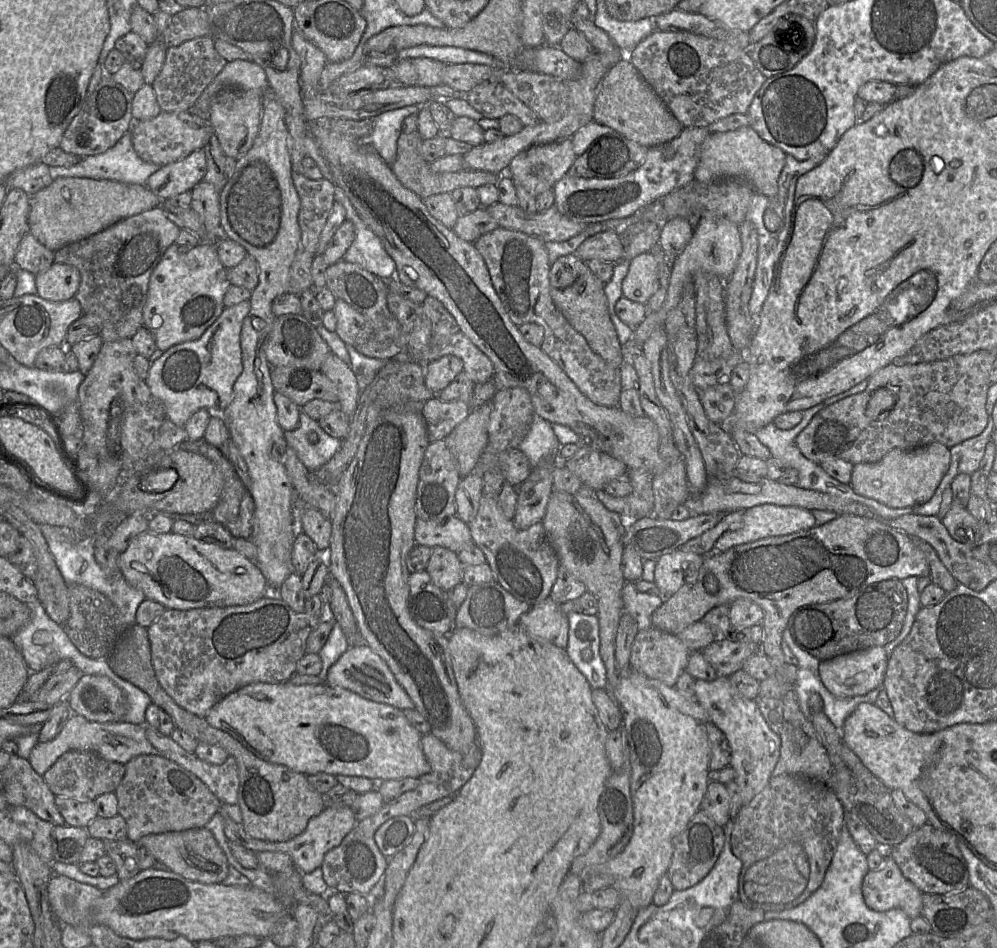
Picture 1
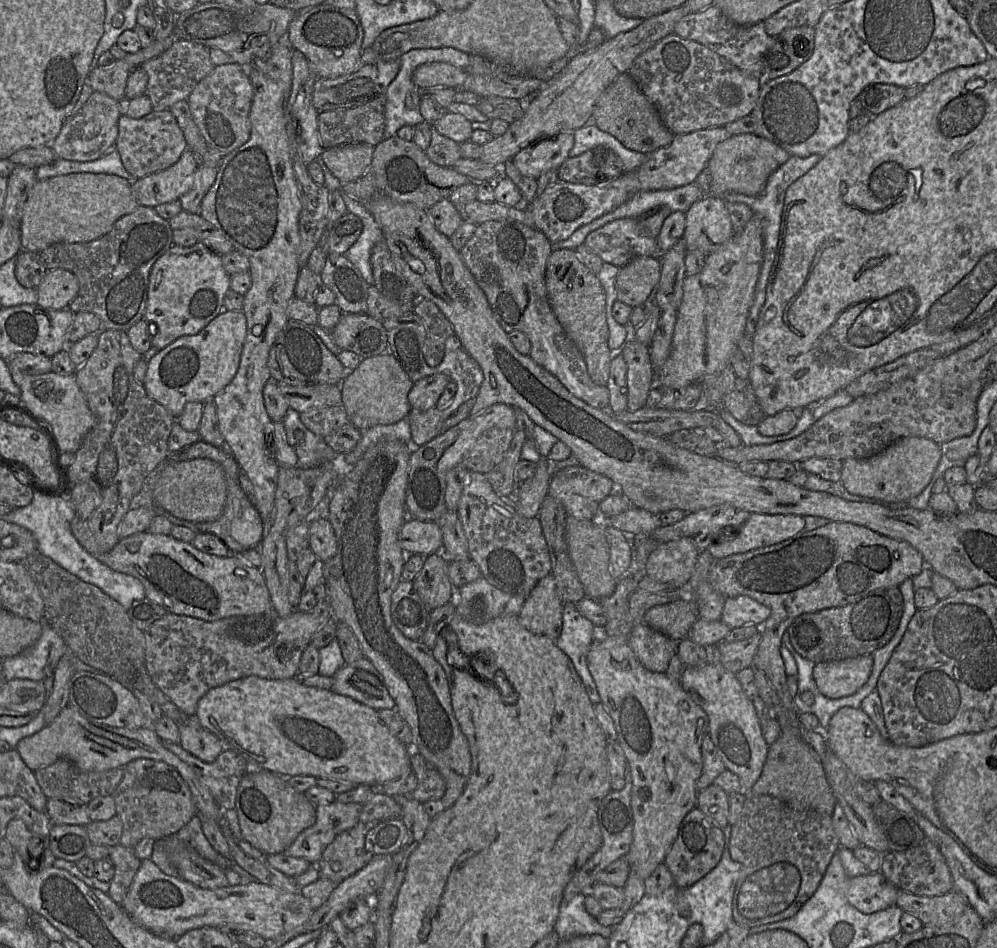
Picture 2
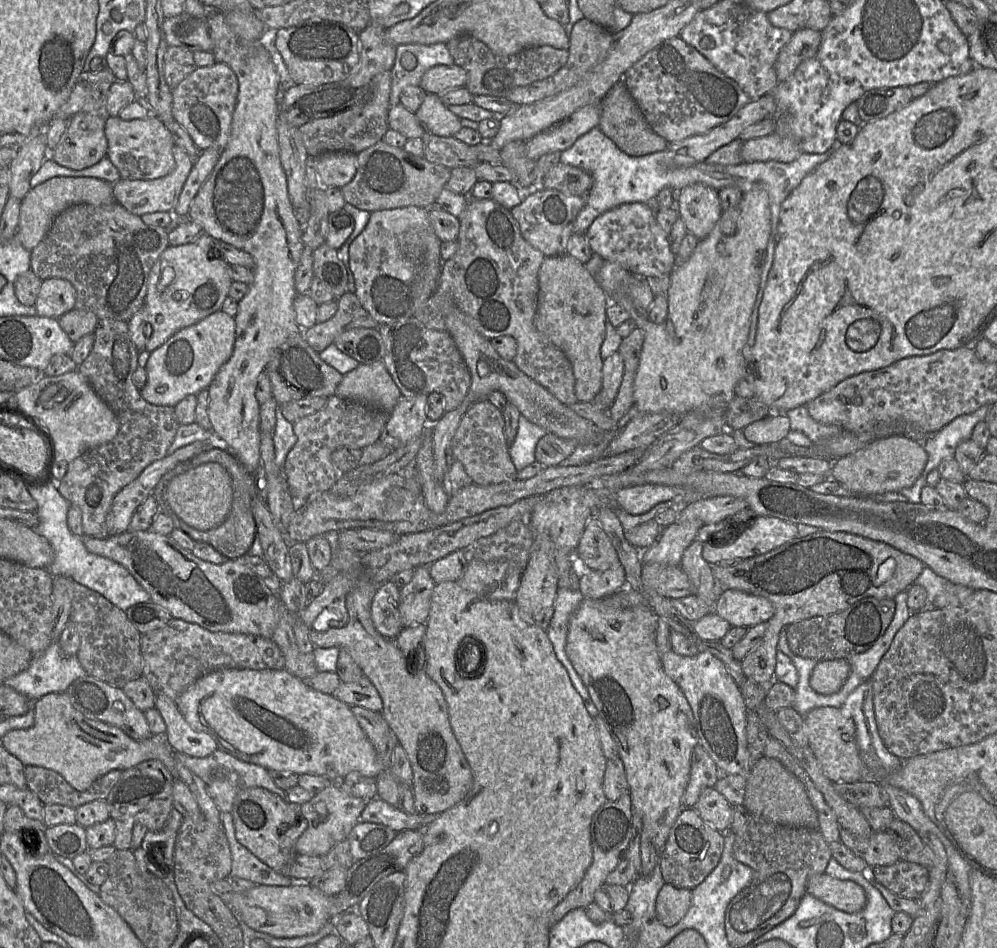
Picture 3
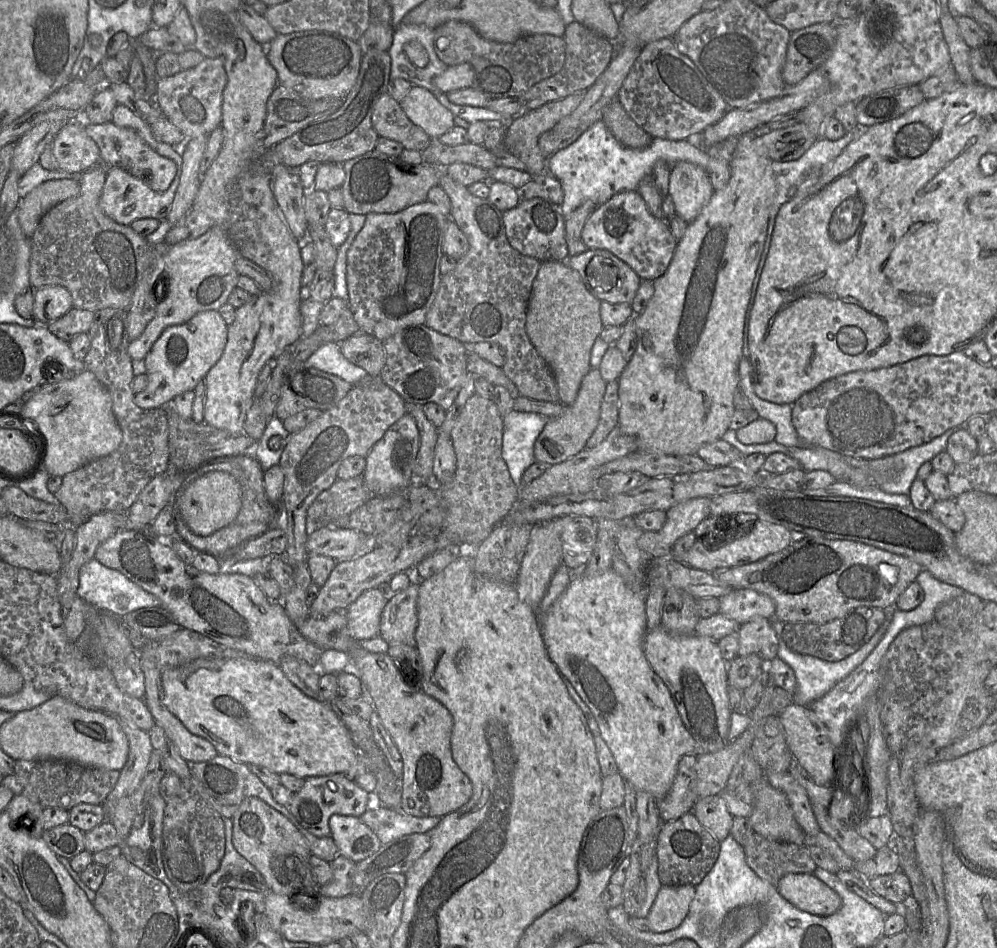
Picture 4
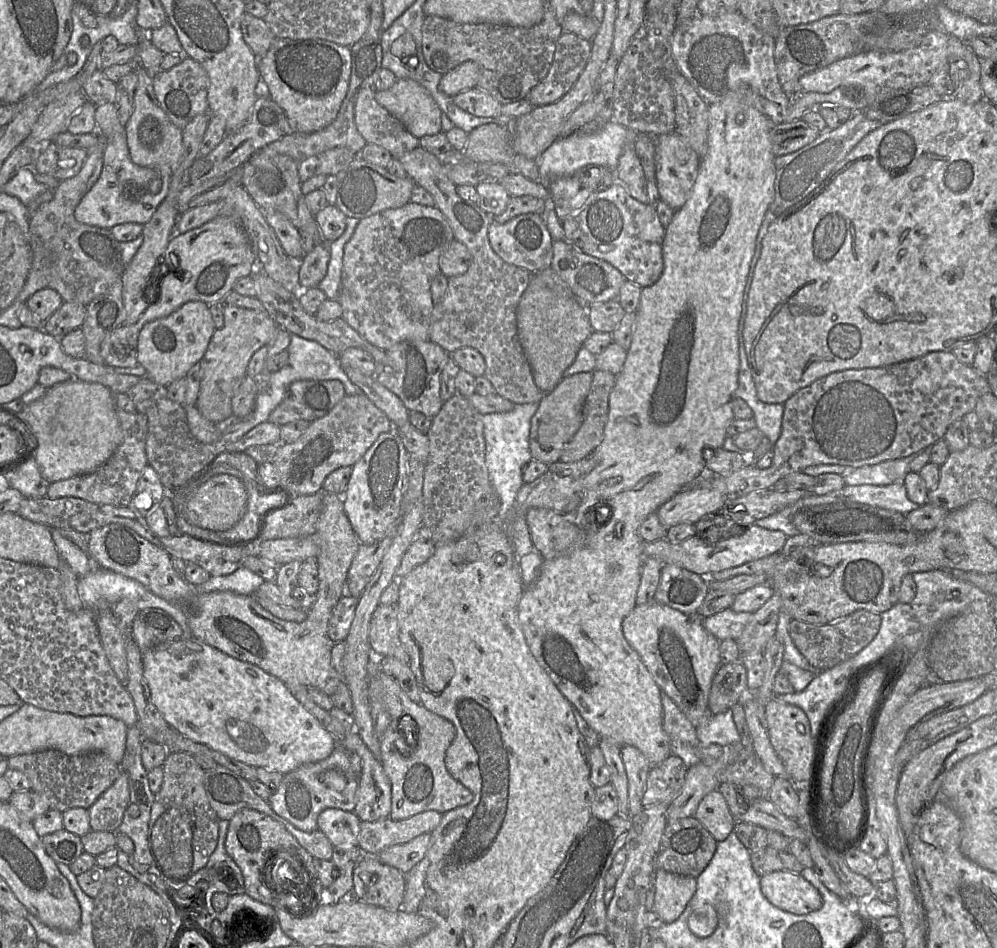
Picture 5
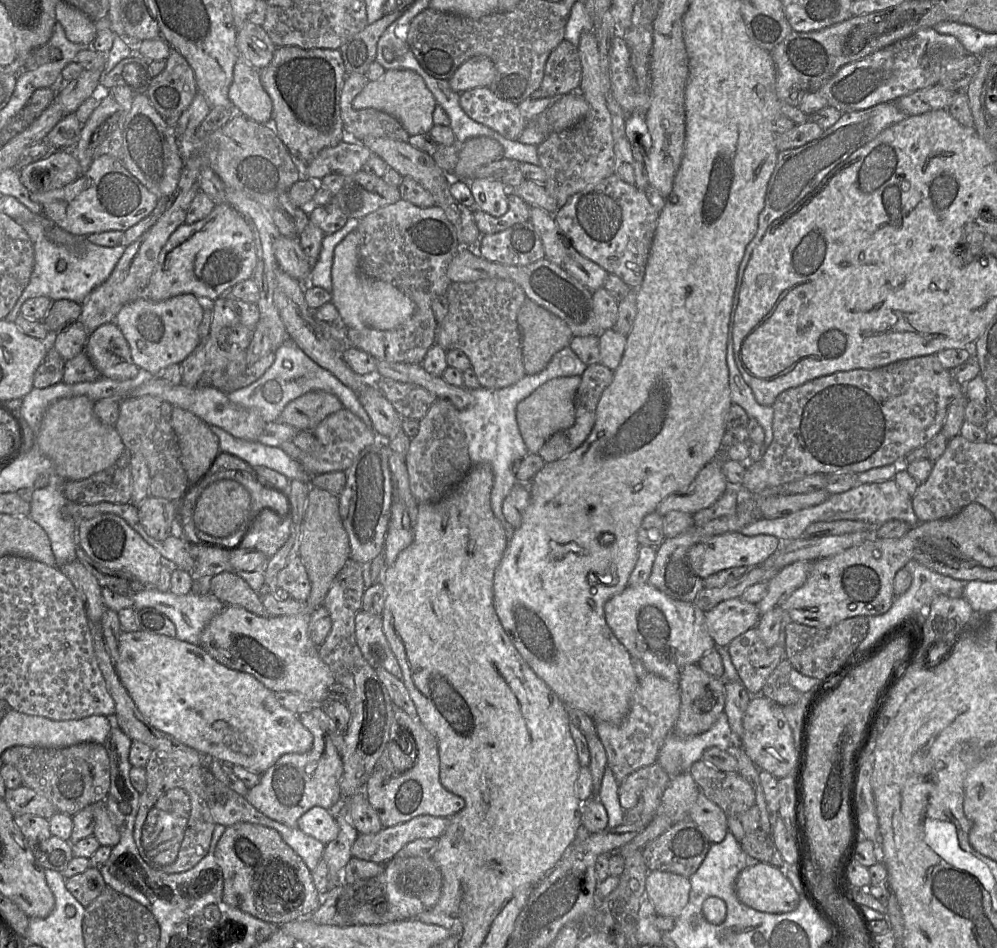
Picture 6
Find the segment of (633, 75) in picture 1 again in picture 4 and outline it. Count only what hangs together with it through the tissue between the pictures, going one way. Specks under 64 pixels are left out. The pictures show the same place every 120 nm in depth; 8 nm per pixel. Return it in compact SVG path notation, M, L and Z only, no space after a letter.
M617 99L606 107L601 120L615 139L627 148L642 149L653 140L651 135L630 118Z

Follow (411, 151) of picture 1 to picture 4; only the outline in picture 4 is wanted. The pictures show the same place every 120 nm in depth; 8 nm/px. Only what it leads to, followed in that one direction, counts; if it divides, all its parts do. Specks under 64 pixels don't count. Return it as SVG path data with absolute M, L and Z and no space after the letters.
M373 149L342 163L345 180L341 185L343 208L352 214L396 213L426 201L428 191L439 186L440 167L423 162L418 166L407 164L399 157L388 156Z

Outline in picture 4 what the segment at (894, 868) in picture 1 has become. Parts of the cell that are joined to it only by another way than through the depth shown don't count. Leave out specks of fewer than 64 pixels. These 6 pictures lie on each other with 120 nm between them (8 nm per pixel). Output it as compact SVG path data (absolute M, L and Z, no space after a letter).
M790 873L777 883L778 893L799 910L828 916L838 911L841 897L813 873Z

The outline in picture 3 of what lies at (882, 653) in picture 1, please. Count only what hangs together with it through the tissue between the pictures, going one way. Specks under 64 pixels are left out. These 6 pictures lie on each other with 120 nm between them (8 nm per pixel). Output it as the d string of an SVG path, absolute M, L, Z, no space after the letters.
M846 659L818 661L811 673L810 685L820 694L834 694L845 684L850 670Z

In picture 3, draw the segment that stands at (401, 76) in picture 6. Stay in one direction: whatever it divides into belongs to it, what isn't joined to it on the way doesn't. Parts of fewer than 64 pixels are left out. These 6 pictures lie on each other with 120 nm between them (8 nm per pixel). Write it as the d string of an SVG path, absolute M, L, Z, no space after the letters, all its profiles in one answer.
M427 93L415 116L425 131L436 136L454 136L462 128L460 118L436 94Z

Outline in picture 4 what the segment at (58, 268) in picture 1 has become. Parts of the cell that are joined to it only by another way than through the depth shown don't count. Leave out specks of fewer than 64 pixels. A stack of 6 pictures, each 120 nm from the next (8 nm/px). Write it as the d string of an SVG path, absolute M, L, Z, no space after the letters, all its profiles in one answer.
M52 285L35 289L33 318L50 324L73 307L71 293L63 286Z

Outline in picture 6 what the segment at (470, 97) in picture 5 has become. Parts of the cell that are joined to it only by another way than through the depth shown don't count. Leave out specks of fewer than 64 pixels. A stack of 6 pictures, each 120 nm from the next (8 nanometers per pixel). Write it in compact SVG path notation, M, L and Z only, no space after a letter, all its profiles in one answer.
M488 87L474 88L461 93L460 106L472 120L487 126L509 140L517 141L530 123L523 117L518 105L500 99Z

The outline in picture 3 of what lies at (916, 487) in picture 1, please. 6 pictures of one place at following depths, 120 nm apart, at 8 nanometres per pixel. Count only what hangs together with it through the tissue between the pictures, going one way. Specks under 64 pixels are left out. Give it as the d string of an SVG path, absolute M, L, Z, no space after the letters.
M892 435L876 439L856 452L835 460L832 463L830 477L837 481L843 488L855 493L899 493L901 489L911 487L920 477L927 463L927 459L928 454L920 442L902 435Z

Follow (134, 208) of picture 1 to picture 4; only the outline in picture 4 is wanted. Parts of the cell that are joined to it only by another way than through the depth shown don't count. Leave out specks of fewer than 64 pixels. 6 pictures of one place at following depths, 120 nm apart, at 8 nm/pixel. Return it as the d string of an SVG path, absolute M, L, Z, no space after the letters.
M75 179L49 180L34 188L18 206L18 219L25 236L31 239L42 217L60 202L77 196L79 191L80 184Z

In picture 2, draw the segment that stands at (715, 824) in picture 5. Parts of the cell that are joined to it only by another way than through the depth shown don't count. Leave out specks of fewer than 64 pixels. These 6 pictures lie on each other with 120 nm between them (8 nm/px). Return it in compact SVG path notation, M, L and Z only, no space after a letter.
M716 785L698 792L696 807L721 829L728 825L729 794Z

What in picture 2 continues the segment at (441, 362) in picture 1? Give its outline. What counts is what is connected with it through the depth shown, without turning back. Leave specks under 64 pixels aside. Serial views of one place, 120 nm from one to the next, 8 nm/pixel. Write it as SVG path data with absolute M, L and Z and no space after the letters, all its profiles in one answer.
M434 374L414 383L408 394L412 409L426 411L435 407L445 387L450 382L446 374Z

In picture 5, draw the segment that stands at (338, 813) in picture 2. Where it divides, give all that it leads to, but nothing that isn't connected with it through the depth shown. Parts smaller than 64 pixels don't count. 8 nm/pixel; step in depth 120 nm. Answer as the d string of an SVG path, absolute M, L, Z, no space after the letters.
M336 743L331 755L319 762L308 763L283 776L268 803L279 816L305 832L318 830L317 819L327 808L353 812L356 806L359 775L356 775L345 755L345 748Z

